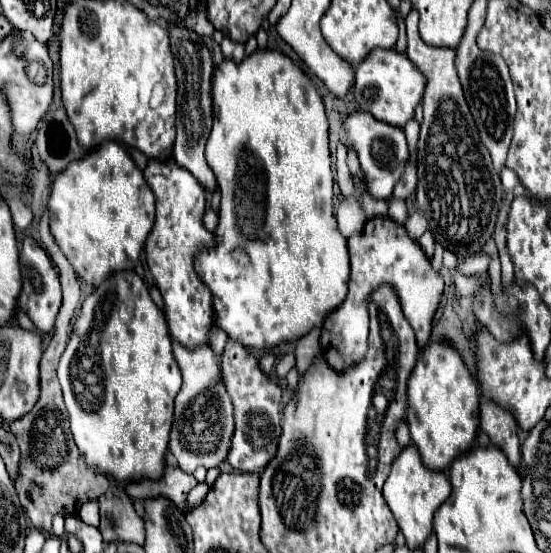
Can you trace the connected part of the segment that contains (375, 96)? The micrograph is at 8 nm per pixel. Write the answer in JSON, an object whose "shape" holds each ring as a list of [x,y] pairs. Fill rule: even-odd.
{"shape":[[[376,49],[368,53],[368,57],[356,69],[354,101],[358,109],[372,113],[378,121],[402,129],[414,117],[414,109],[422,99],[424,85],[424,75],[410,63],[406,55],[400,55],[394,49]]]}

